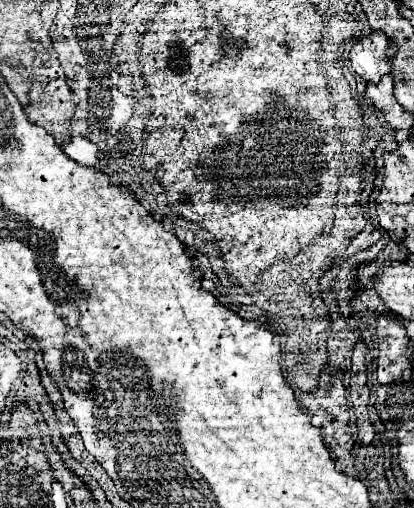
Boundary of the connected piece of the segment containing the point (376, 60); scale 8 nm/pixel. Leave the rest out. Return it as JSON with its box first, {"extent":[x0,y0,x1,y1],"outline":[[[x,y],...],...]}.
{"extent":[351,32,395,83],"outline":[[[381,32],[365,36],[351,48],[351,64],[367,82],[378,83],[389,74],[389,56],[395,54],[393,44]]]}

